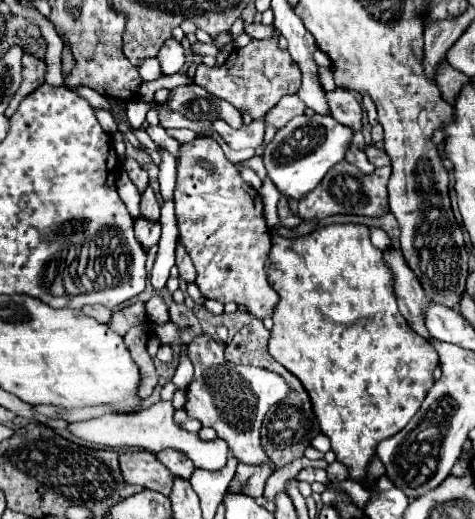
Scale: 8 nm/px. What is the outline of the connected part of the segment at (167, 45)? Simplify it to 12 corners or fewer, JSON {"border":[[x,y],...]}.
{"border":[[170,38],[157,58],[164,74],[184,66],[182,44]]}

